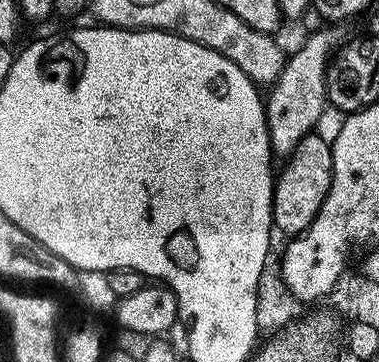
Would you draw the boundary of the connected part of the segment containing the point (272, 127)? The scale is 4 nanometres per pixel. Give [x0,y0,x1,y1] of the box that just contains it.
[265,25,348,159]

